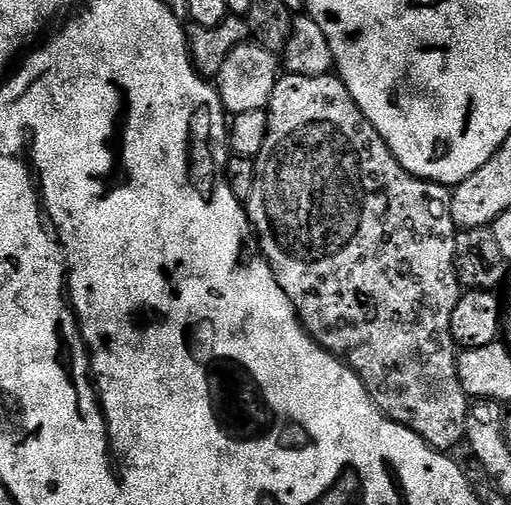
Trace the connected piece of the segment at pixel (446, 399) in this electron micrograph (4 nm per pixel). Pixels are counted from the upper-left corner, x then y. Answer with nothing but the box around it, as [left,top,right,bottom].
[247,73,471,452]

